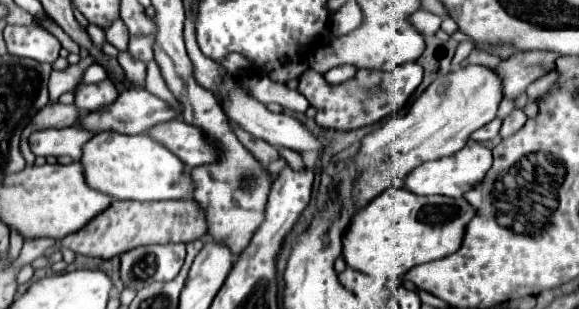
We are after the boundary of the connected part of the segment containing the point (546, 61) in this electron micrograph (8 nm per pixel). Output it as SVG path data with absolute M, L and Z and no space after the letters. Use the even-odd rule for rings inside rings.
M521 51L515 53L511 59L501 61L499 67L493 71L503 85L503 97L517 99L521 93L525 93L529 83L553 69L555 57L559 55L549 51Z

